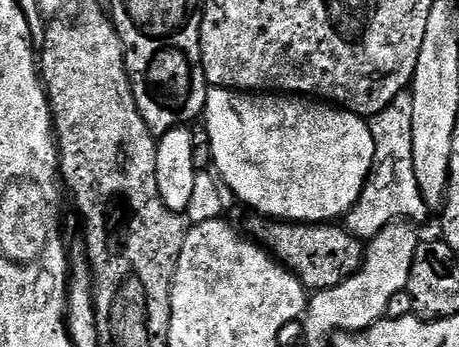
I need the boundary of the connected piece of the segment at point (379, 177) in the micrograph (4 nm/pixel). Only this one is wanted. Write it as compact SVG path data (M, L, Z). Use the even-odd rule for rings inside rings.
M401 93L392 103L369 120L374 145L373 167L357 205L344 218L344 227L354 237L369 241L393 222L408 220L421 225L430 210L420 194L412 150L413 102L410 93Z

